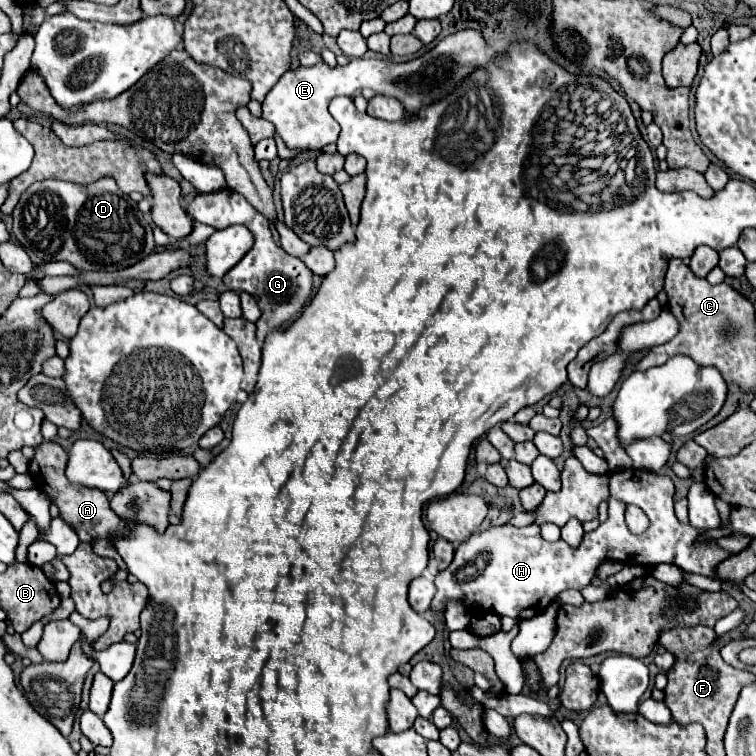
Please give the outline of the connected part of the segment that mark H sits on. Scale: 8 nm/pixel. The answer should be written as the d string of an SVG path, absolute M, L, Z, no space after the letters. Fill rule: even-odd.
M620 469L610 475L610 513L604 523L592 533L584 533L584 539L578 549L570 549L562 539L556 543L548 543L540 537L540 527L538 525L528 525L528 527L512 527L512 525L500 525L500 527L490 527L486 531L470 535L468 541L464 541L454 555L454 561L450 563L448 569L440 571L434 579L436 583L436 595L432 599L430 611L432 613L442 613L446 609L446 603L456 599L462 601L468 609L480 609L480 611L494 611L498 615L508 615L514 619L528 619L536 615L536 611L544 611L548 603L552 603L562 591L566 589L584 589L590 585L598 565L606 559L630 563L632 557L636 555L636 563L642 567L648 565L658 565L658 563L674 563L680 569L688 573L698 573L706 577L714 577L714 569L724 557L728 557L726 551L718 549L714 541L704 541L700 545L694 545L696 537L700 531L696 531L690 525L680 525L676 515L674 515L674 483L668 477L662 477L658 473L650 471L636 471L636 469ZM628 503L638 505L648 517L650 517L650 527L642 535L630 533L626 521L624 521L624 509Z

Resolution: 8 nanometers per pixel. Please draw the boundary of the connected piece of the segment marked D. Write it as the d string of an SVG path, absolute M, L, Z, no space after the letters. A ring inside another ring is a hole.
M114 179L80 187L66 181L38 181L20 197L12 233L38 261L68 261L84 271L118 271L146 259L154 251L150 217L124 195Z

